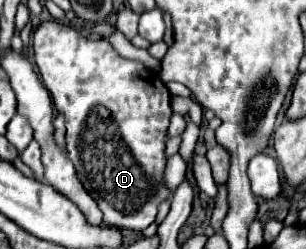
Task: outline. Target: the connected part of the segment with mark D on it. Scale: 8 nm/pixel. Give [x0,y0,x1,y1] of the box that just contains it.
[32,21,172,231]

